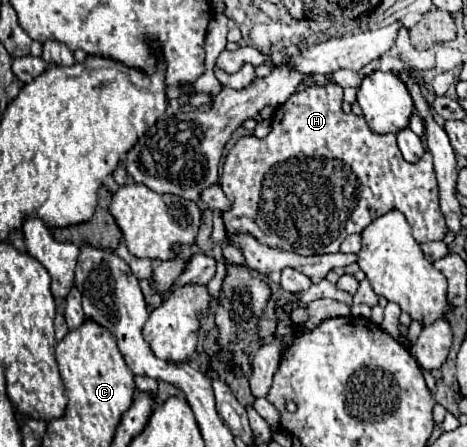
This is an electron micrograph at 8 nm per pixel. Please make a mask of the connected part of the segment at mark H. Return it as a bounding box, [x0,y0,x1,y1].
[221,82,447,256]

